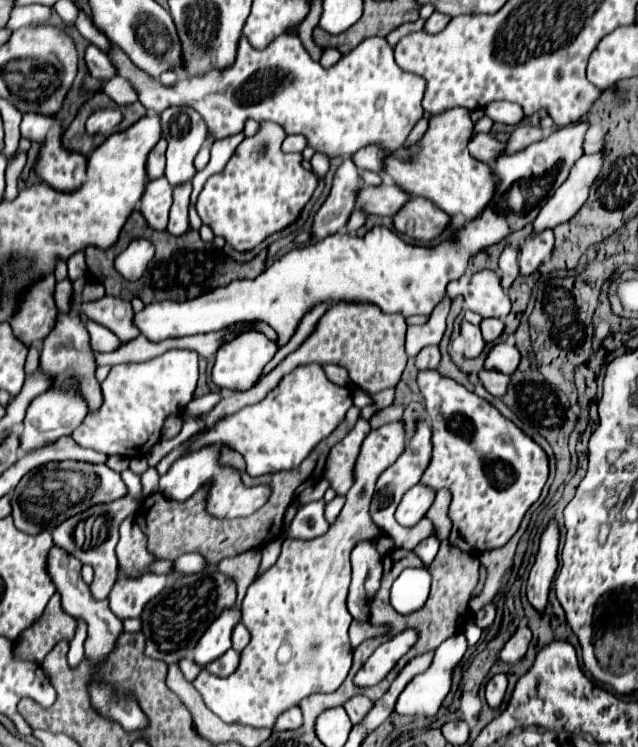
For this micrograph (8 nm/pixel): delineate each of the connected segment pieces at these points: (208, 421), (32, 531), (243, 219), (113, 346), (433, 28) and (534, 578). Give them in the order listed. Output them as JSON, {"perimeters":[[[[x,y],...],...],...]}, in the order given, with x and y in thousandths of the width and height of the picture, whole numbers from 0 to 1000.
{"perimeters":[[[[528,403],[522,406],[513,419],[503,424],[497,440],[478,454],[478,459],[459,470],[456,475],[450,475],[425,499],[418,499],[403,515],[397,515],[393,521],[381,523],[381,526],[368,526],[368,529],[356,529],[350,531],[334,550],[321,558],[321,572],[309,580],[321,580],[328,577],[340,564],[378,550],[381,545],[400,542],[406,537],[412,537],[418,531],[422,523],[428,523],[440,505],[456,499],[466,489],[484,489],[484,486],[522,486],[522,489],[534,489],[547,497],[550,510],[566,518],[575,526],[594,526],[607,518],[619,518],[629,507],[629,499],[635,494],[638,486],[638,473],[635,473],[635,424],[619,419],[619,422],[607,422],[600,419],[594,411],[582,408],[582,406],[550,406],[550,403]]],[[[99,617],[74,620],[61,628],[42,633],[24,652],[17,679],[24,705],[45,716],[61,716],[64,711],[80,711],[96,703],[102,695],[124,689],[143,676],[174,673],[199,663],[199,652],[190,644],[187,633],[174,631],[168,622],[146,622],[130,617]]],[[[409,162],[406,175],[375,191],[353,226],[324,240],[309,266],[306,277],[318,301],[375,339],[400,333],[422,315],[462,299],[500,245],[487,229],[475,226],[472,207],[440,202],[447,183],[450,178],[434,165]]],[[[136,430],[136,443],[139,443],[139,451],[143,451],[143,465],[155,473],[177,473],[190,465],[190,456],[187,451],[171,443],[168,438],[149,432],[149,430]]],[[[682,15],[682,17],[669,25],[669,31],[666,31],[666,41],[672,41],[672,44],[688,44],[691,39],[697,39],[697,33],[701,33],[704,28],[707,28],[704,20]]],[[[864,697],[848,719],[845,740],[826,778],[826,802],[845,821],[851,821],[861,807],[861,791],[867,786],[867,775],[873,767],[873,730],[876,708],[873,700]]]]}

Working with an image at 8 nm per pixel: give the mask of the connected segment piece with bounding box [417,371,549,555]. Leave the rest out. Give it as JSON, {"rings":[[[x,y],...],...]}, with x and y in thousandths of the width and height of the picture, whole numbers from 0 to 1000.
{"rings":[[[657,497],[654,510],[660,510],[660,529],[666,534],[666,548],[679,572],[679,614],[663,633],[660,647],[679,657],[701,655],[710,663],[704,676],[704,695],[710,700],[704,727],[745,743],[795,730],[798,722],[810,714],[826,681],[845,668],[848,655],[857,647],[857,606],[804,564],[792,561],[766,537],[732,523],[713,507],[694,505],[688,497]]]}

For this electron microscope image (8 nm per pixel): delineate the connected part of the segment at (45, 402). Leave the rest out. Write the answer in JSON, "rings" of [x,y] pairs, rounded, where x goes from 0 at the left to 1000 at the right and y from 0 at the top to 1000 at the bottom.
{"rings":[[[105,510],[92,521],[77,521],[74,526],[55,531],[55,537],[42,548],[42,556],[39,556],[39,564],[36,564],[36,577],[33,577],[33,585],[30,585],[33,609],[52,606],[64,598],[86,593],[96,585],[111,582],[130,566],[133,556],[136,556],[136,542],[124,531],[114,510]]]}

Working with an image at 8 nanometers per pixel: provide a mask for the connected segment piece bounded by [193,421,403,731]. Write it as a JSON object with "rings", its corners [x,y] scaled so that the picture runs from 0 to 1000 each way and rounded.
{"rings":[[[629,564],[582,574],[556,620],[556,647],[516,711],[484,724],[447,722],[431,756],[390,783],[381,802],[381,834],[393,847],[393,861],[378,871],[375,893],[353,909],[315,896],[303,912],[321,944],[346,965],[431,979],[434,960],[456,946],[469,946],[472,936],[534,920],[553,885],[553,866],[544,853],[553,826],[541,810],[550,780],[547,743],[563,724],[585,727],[603,719],[603,711],[582,695],[578,676],[594,636],[629,606]]]}

